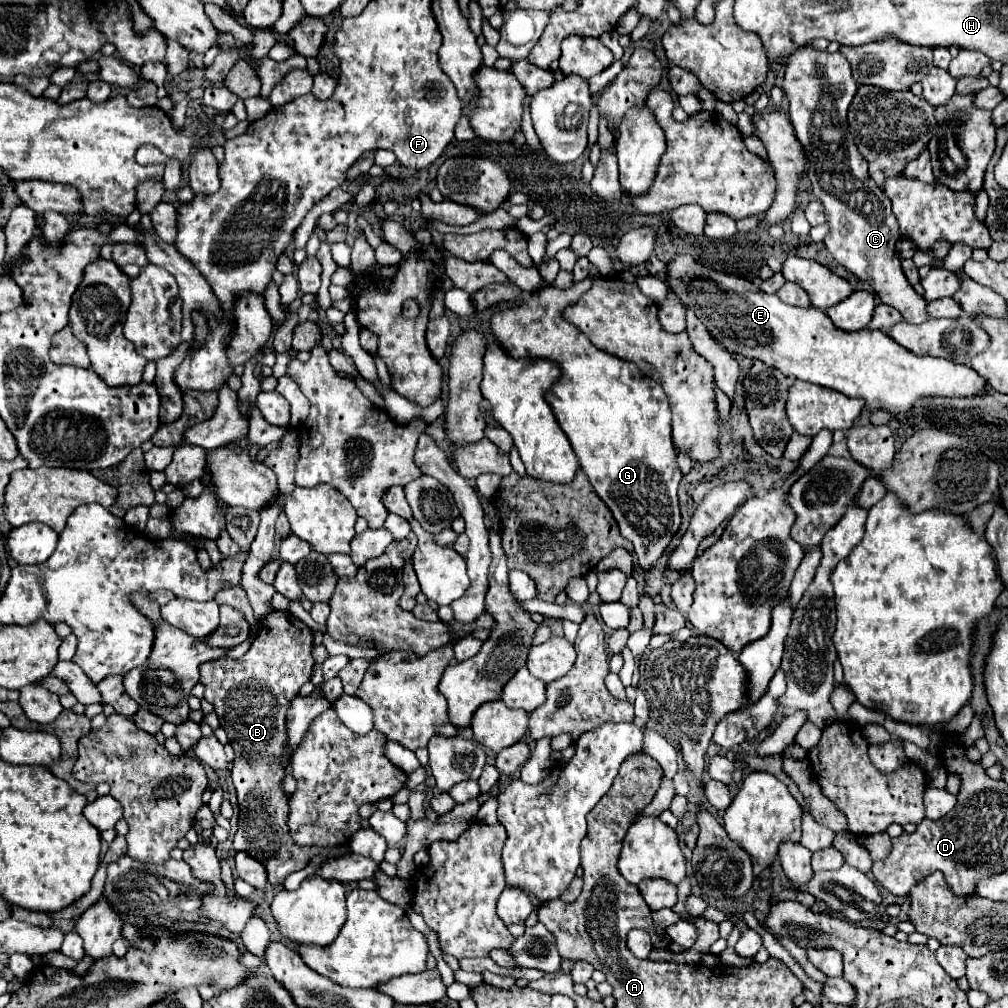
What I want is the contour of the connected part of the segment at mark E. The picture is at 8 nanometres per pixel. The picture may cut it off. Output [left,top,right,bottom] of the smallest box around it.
[668,255,988,415]

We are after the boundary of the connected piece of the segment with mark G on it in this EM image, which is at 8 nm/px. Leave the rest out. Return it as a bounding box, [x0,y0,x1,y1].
[492,275,682,573]

